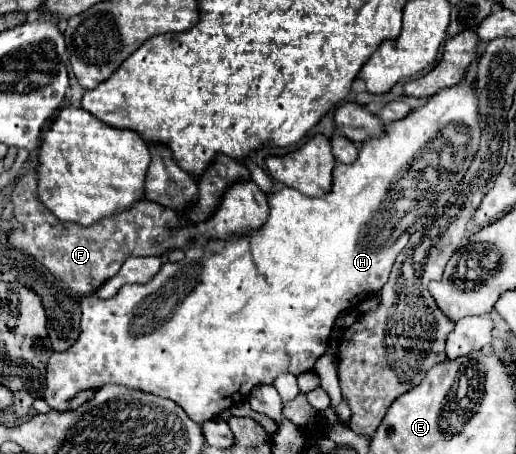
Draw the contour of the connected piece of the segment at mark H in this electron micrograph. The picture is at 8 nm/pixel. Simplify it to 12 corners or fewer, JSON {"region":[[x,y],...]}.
{"region":[[442,89],[248,237],[80,299],[54,411],[310,371],[480,143]]}

